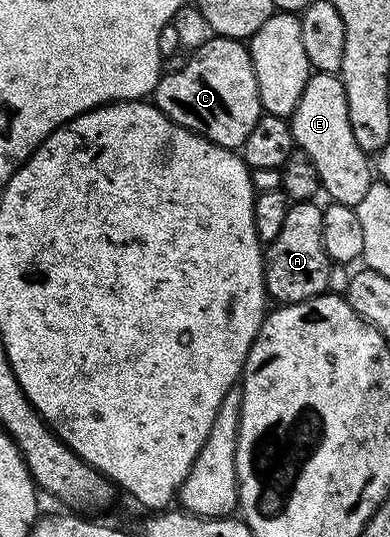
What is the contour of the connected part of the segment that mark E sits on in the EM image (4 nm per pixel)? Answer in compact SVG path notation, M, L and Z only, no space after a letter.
M313 72L306 91L302 91L302 99L298 99L298 107L292 112L290 124L299 152L310 155L314 167L318 167L323 192L328 192L338 205L355 207L362 202L374 180L374 165L369 154L358 147L354 131L350 131L346 87L337 74Z

